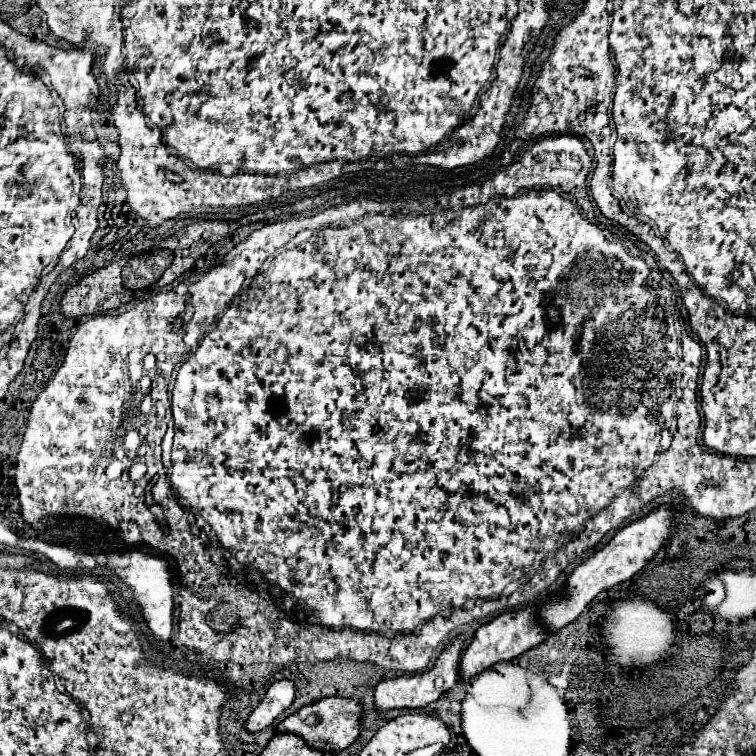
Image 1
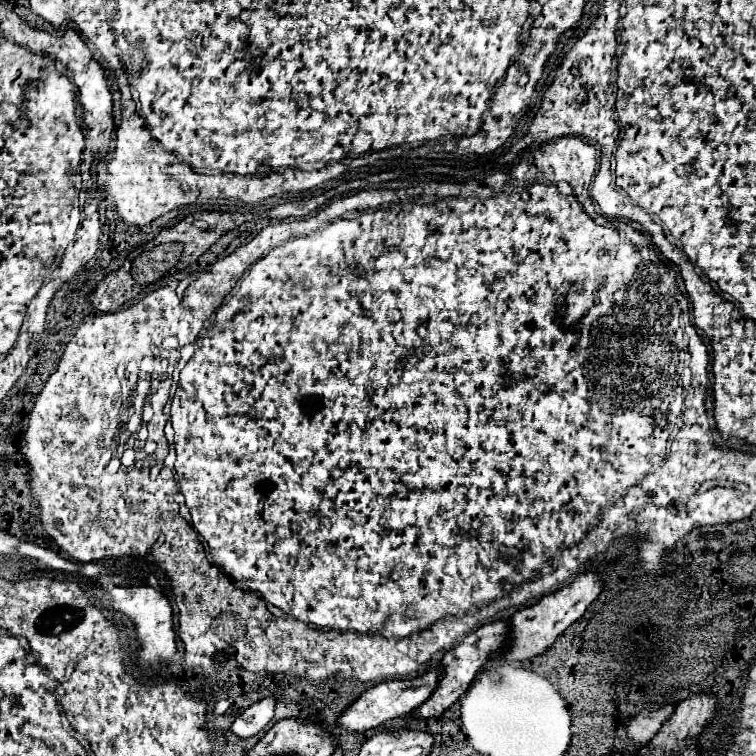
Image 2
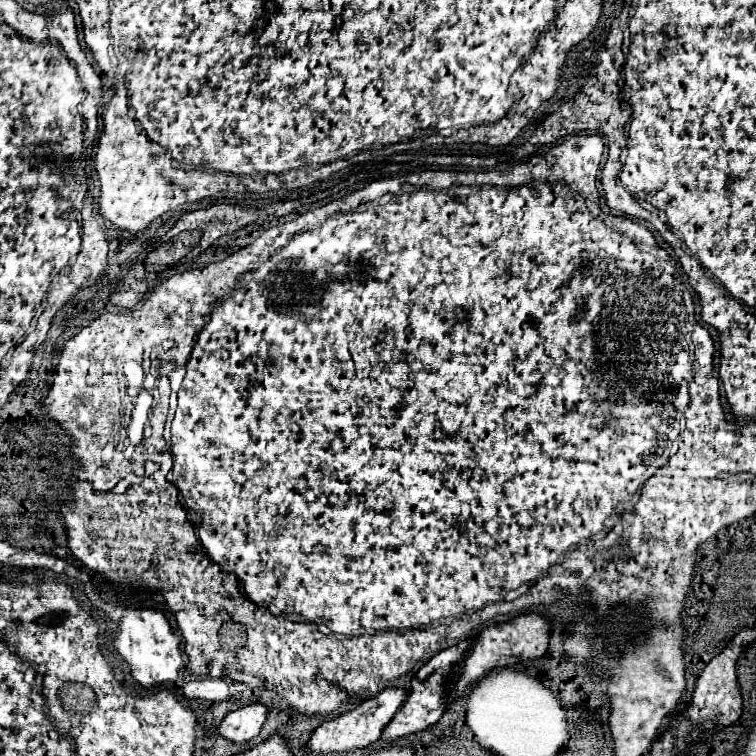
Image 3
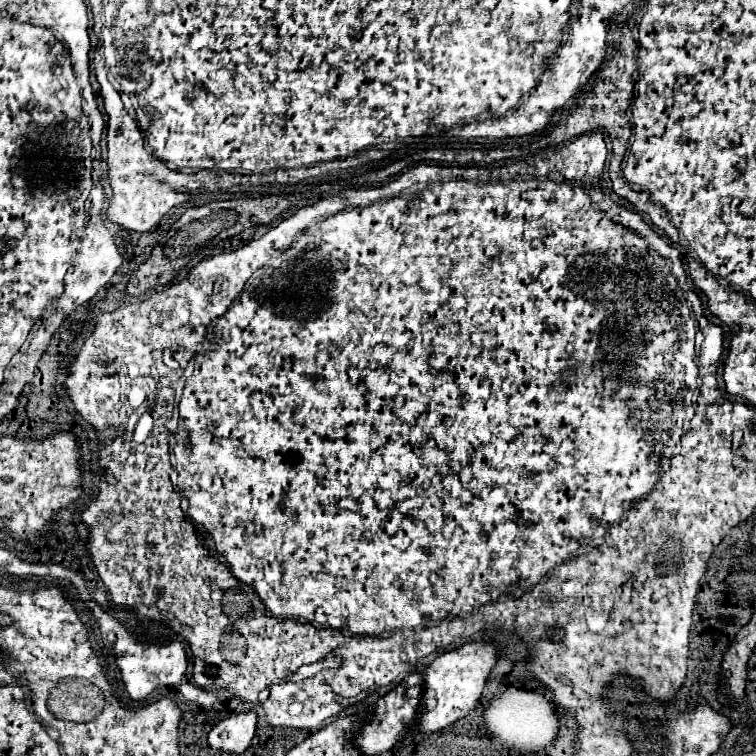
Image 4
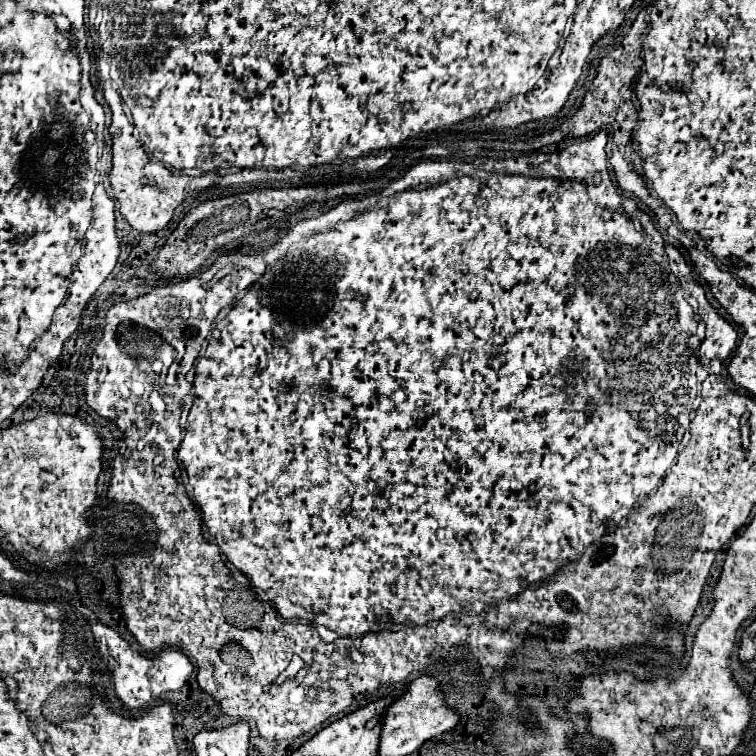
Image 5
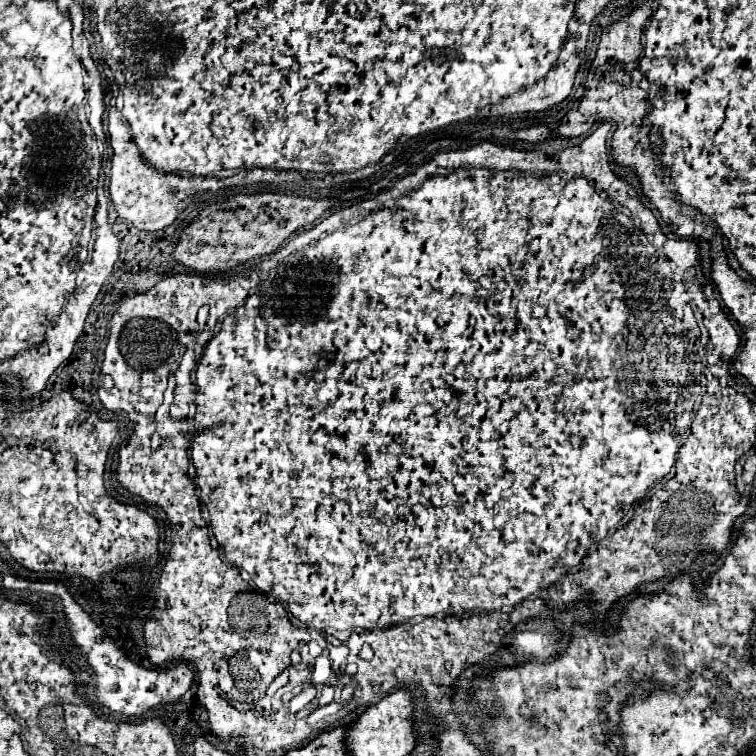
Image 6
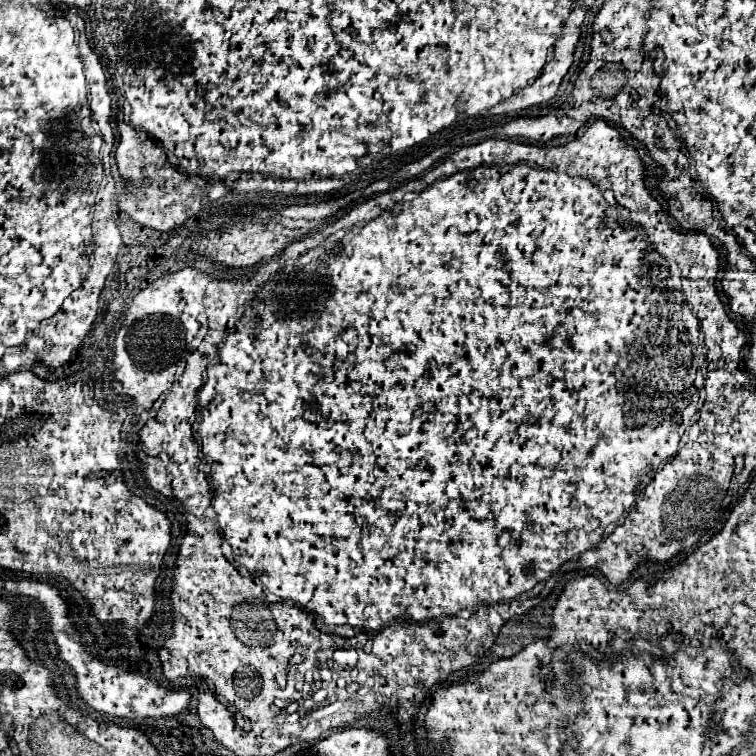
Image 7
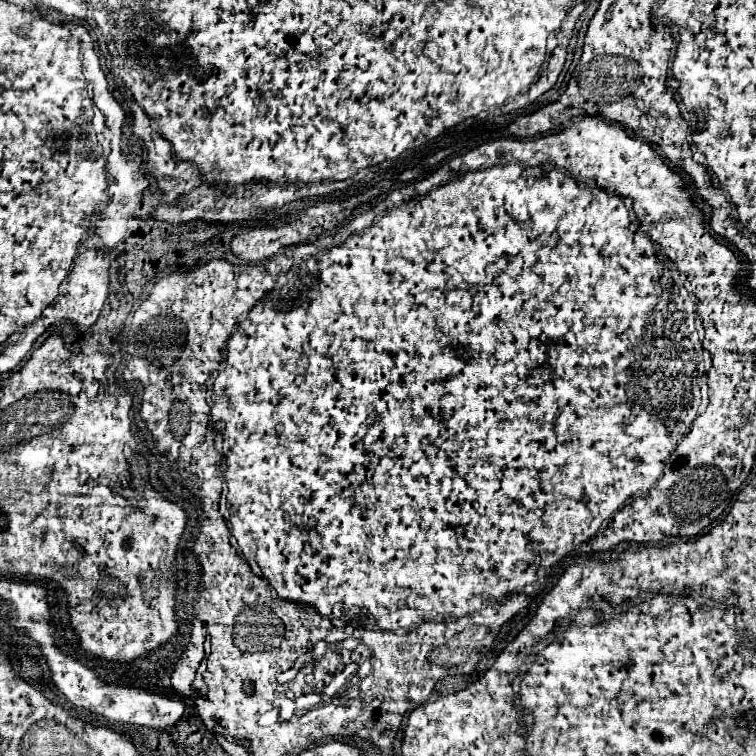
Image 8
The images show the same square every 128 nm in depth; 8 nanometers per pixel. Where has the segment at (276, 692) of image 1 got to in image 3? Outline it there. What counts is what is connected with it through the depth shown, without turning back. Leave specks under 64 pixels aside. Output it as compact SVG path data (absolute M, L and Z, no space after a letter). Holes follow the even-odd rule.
M250 704L236 712L230 712L222 724L218 726L218 734L228 738L230 742L248 742L258 736L264 720L266 720L266 706L264 704Z

